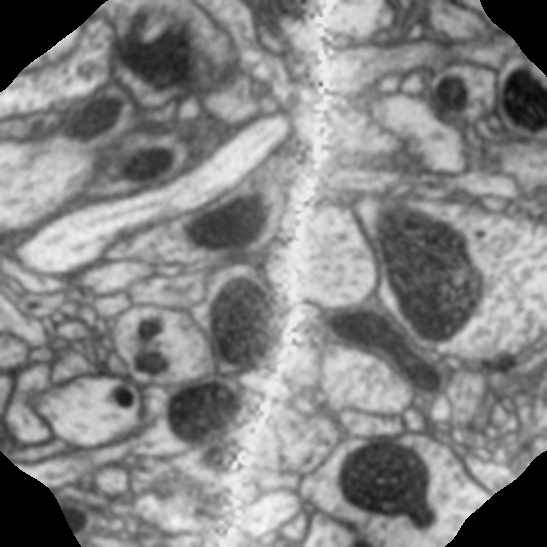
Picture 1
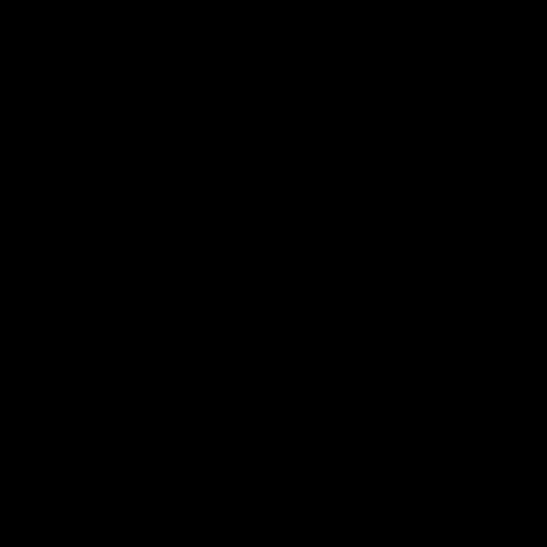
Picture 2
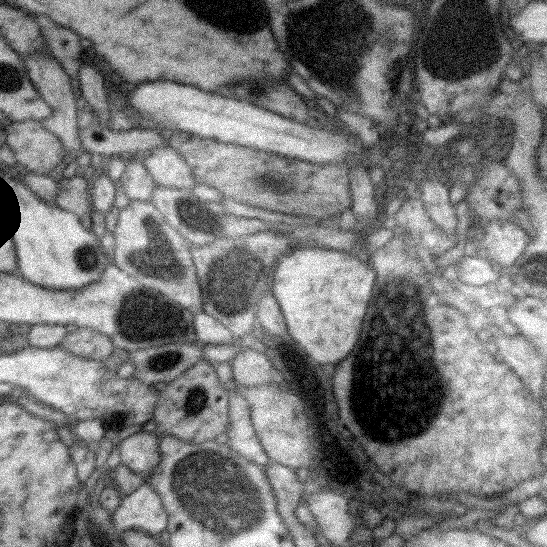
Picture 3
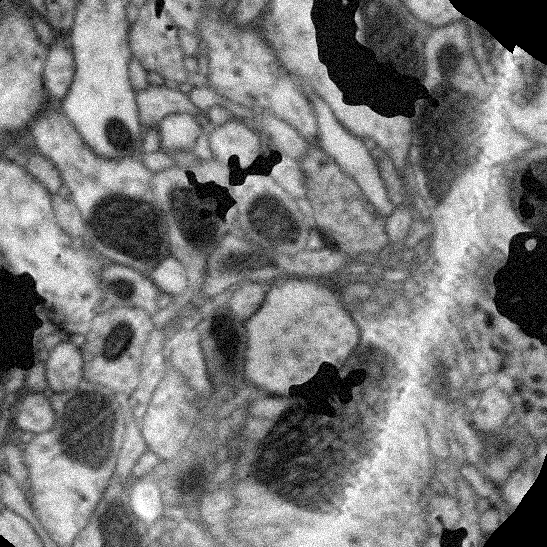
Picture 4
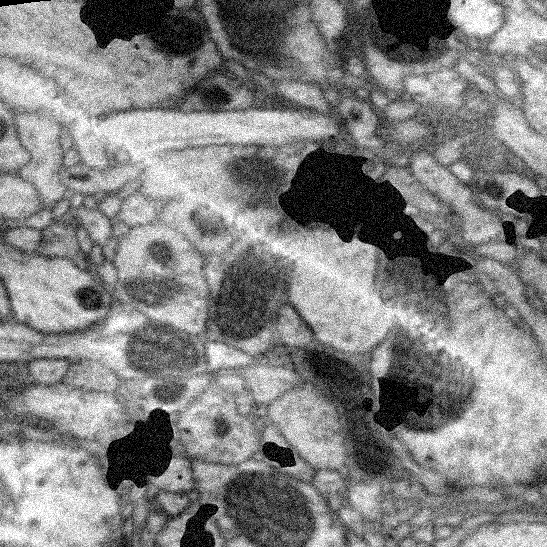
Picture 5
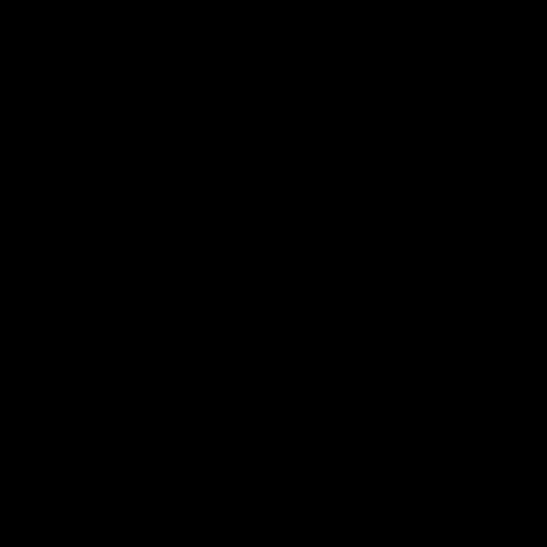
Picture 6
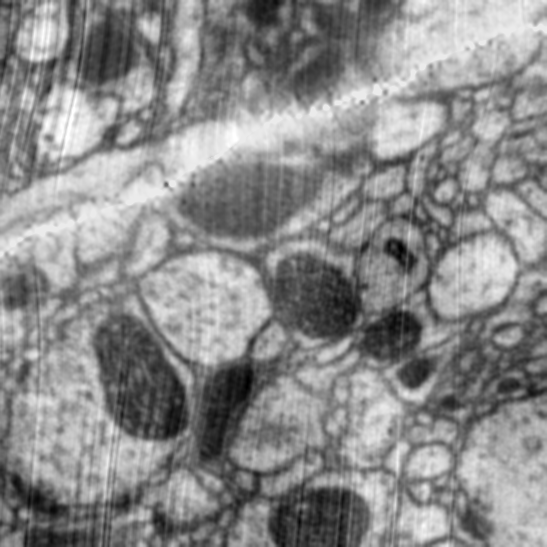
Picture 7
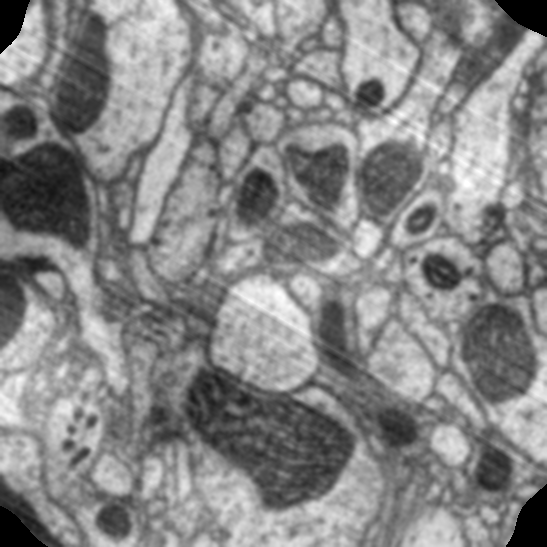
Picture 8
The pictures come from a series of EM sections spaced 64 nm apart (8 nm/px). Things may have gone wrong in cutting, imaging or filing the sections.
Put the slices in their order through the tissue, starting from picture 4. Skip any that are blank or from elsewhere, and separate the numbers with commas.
4, 8, 3, 5, 1, 7

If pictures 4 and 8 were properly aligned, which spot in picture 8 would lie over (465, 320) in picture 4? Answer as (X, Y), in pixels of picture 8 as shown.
(108, 389)

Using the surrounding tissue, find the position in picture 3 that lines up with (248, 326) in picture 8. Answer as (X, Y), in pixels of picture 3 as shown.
(326, 287)

